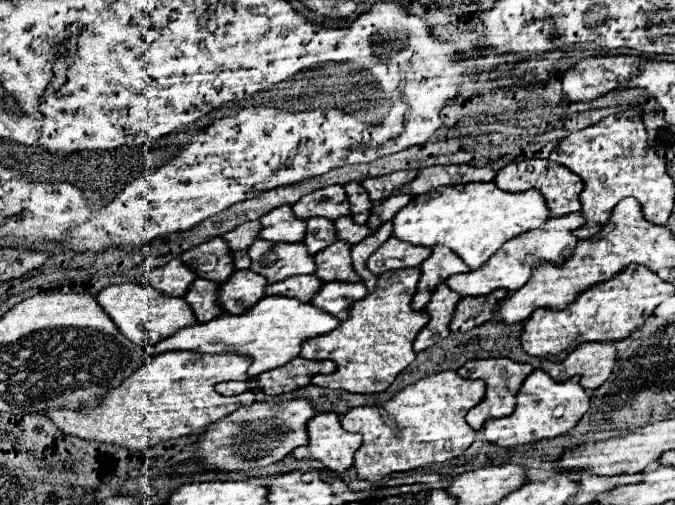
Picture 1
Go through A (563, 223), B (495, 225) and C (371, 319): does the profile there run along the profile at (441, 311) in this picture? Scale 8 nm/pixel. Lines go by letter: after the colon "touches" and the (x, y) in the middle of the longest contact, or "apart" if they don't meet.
A: touches (453, 290)
B: apart
C: touches (421, 330)

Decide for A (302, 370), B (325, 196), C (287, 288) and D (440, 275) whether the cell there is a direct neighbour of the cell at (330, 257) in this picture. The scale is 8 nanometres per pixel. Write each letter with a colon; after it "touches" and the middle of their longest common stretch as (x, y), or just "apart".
A: apart
B: apart
C: touches (319, 277)
D: apart

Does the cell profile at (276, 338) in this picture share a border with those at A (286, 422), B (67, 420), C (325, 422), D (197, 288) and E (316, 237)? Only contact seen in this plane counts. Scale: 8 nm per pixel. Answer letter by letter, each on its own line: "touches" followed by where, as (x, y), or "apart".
A: apart
B: touches (214, 352)
C: apart
D: touches (211, 319)
E: apart

